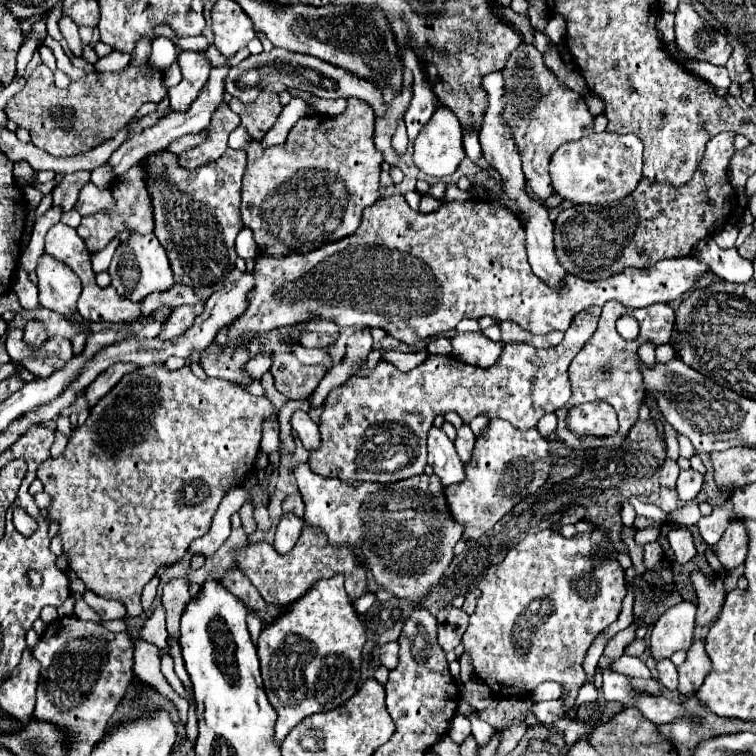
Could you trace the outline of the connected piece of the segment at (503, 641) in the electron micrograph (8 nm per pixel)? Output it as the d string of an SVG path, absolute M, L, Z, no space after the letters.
M602 528L576 534L574 538L542 530L516 544L506 554L504 562L488 568L478 584L482 596L476 612L470 616L468 630L462 636L474 676L488 684L488 688L500 698L528 696L540 682L556 680L568 688L564 698L574 700L578 688L584 684L582 660L594 638L616 622L626 596L624 572L614 556L616 548Z

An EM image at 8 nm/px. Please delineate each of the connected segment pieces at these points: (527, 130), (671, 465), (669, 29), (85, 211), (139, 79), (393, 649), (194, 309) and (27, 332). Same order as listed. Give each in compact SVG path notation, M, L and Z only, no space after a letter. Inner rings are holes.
M520 44L508 58L502 70L506 86L506 110L504 120L512 122L516 134L516 144L522 154L526 182L538 198L548 198L554 194L548 164L558 146L586 138L594 132L594 116L590 114L584 98L556 80L556 76L544 66L542 54L534 46Z
M666 460L662 470L660 470L660 486L666 486L666 488L674 488L676 486L676 478L678 478L678 464L674 460Z
M662 12L656 22L656 28L658 28L658 34L664 42L674 42L674 14Z
M88 182L82 190L80 190L80 198L76 202L76 210L82 214L82 216L90 216L90 214L96 214L108 206L112 206L112 194L108 188L98 188L96 184Z
M140 40L132 52L132 62L126 66L126 84L88 84L86 80L72 82L66 90L60 90L52 82L52 70L44 64L40 64L34 74L28 78L26 86L4 106L4 112L10 120L14 120L18 126L26 128L32 136L32 144L36 148L46 150L52 156L74 156L88 152L96 146L100 146L106 140L112 140L138 112L138 108L144 102L162 102L168 96L168 88L164 86L164 74L152 72L148 66L150 60L150 42Z
M388 642L380 646L380 660L388 670L396 668L398 666L398 642Z
M204 304L178 306L178 310L168 316L166 326L164 326L164 330L160 332L160 338L162 338L162 340L168 340L168 338L176 338L176 336L184 334L184 330L188 330L188 328L194 324L194 318L202 314L202 310L204 310Z
M28 320L24 326L24 342L28 346L42 346L46 342L46 326L40 320Z

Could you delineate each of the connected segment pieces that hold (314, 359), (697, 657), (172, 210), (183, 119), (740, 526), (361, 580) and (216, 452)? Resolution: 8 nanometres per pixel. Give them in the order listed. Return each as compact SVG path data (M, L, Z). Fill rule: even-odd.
M294 346L294 352L296 352L296 358L300 362L304 362L304 364L324 364L326 370L332 366L332 358L330 358L330 354L324 348L308 350L304 346Z
M696 640L692 644L692 648L688 650L686 662L682 666L678 666L678 674L680 674L678 692L682 696L694 694L702 686L702 682L708 676L710 668L712 668L712 662L708 662L708 654L704 650L704 642Z
M228 148L216 162L200 166L200 170L184 170L176 162L176 156L168 152L150 156L150 160L146 162L146 172L148 172L146 184L152 196L154 220L156 220L154 234L168 252L170 266L178 284L186 284L192 288L214 286L234 270L234 262L238 258L234 252L234 240L244 226L240 218L240 186L242 186L244 166L246 158L242 150L232 150L232 148Z
M230 66L210 68L210 76L208 76L208 80L206 80L206 84L204 84L200 96L198 96L196 102L192 104L192 110L188 110L188 114L172 114L172 112L170 112L168 116L164 116L162 120L158 120L154 126L150 126L150 128L146 128L146 130L142 130L142 132L138 132L138 134L130 134L130 136L126 138L126 142L124 142L124 144L110 156L110 160L108 160L108 164L112 166L112 174L114 174L114 176L120 176L120 174L124 174L126 170L130 170L136 162L144 160L148 154L166 148L172 140L182 138L182 136L186 136L186 134L198 134L200 130L204 130L204 128L208 126L208 122L210 122L212 110L216 110L216 106L222 102L224 80L226 80L228 72L230 72Z
M730 522L728 530L724 532L724 538L716 546L712 546L714 556L726 570L738 568L746 558L746 550L748 534L744 534L744 522Z
M304 524L302 534L296 542L296 546L288 554L276 554L276 550L266 544L246 544L238 554L236 554L236 564L244 574L250 578L250 582L258 588L262 598L268 604L292 604L300 600L306 592L310 592L316 582L324 578L332 578L334 574L342 574L346 578L346 592L350 600L358 600L368 592L366 584L366 570L360 560L356 560L356 554L348 546L332 548L326 540L324 530L318 530L318 526Z
M164 364L136 368L132 374L124 376L120 380L120 384L116 384L106 396L102 396L98 400L98 404L92 408L86 422L72 430L72 436L70 436L62 456L44 460L40 464L40 468L36 470L36 478L44 484L44 492L54 496L54 502L50 506L50 514L60 524L60 538L62 538L62 548L66 552L68 564L70 564L70 568L76 570L78 578L88 586L88 590L92 590L94 594L98 594L102 598L120 600L126 606L130 616L140 616L142 614L140 594L142 594L144 584L150 582L150 578L156 574L156 570L160 566L176 564L184 556L184 552L188 550L190 542L204 536L210 530L212 516L214 516L218 504L222 502L222 498L226 496L226 492L230 488L242 486L246 482L246 478L252 474L252 470L256 466L256 456L260 454L262 424L264 424L264 420L268 420L276 414L278 414L278 410L274 408L274 404L266 396L250 396L240 386L236 386L232 382L216 380L216 378L200 380L192 374L192 370L188 366L174 370L174 372L168 370Z

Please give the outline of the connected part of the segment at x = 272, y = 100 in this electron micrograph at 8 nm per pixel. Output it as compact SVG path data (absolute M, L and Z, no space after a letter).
M262 90L252 104L244 104L238 98L232 98L230 108L240 116L242 126L254 140L262 140L262 136L274 126L282 110L278 94L268 90Z

